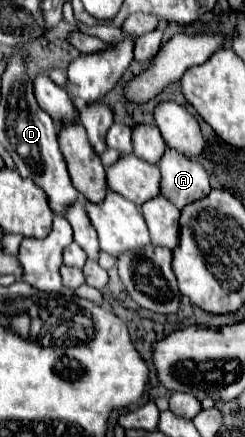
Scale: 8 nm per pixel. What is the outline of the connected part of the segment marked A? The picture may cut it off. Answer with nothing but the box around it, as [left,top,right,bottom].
[161,148,211,210]

